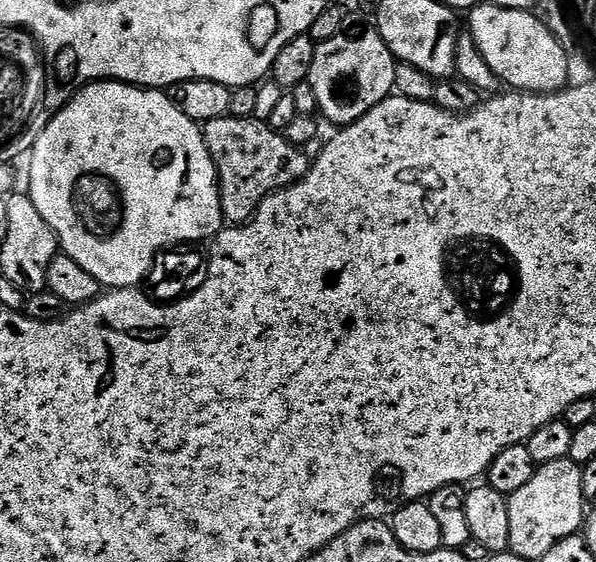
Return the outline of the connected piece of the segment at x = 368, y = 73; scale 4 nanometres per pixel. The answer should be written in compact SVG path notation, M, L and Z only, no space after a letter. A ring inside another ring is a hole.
M374 28L359 30L356 34L344 32L318 43L306 80L316 96L318 113L324 114L335 128L351 126L361 120L365 112L392 97L396 61Z

